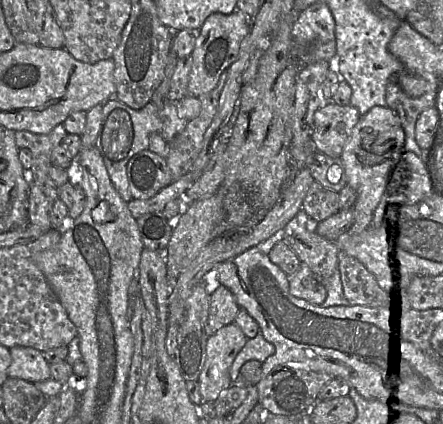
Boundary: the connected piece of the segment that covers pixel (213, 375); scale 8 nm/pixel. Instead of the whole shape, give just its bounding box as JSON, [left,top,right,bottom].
[197,322,247,402]

